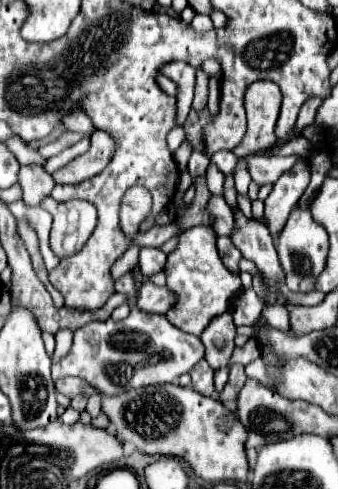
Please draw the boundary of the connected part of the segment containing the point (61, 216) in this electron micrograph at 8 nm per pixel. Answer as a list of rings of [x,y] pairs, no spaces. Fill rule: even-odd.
[[[47,195],[41,201],[41,207],[53,217],[51,249],[57,253],[57,257],[67,257],[79,251],[97,225],[95,205],[83,199],[59,203]]]

